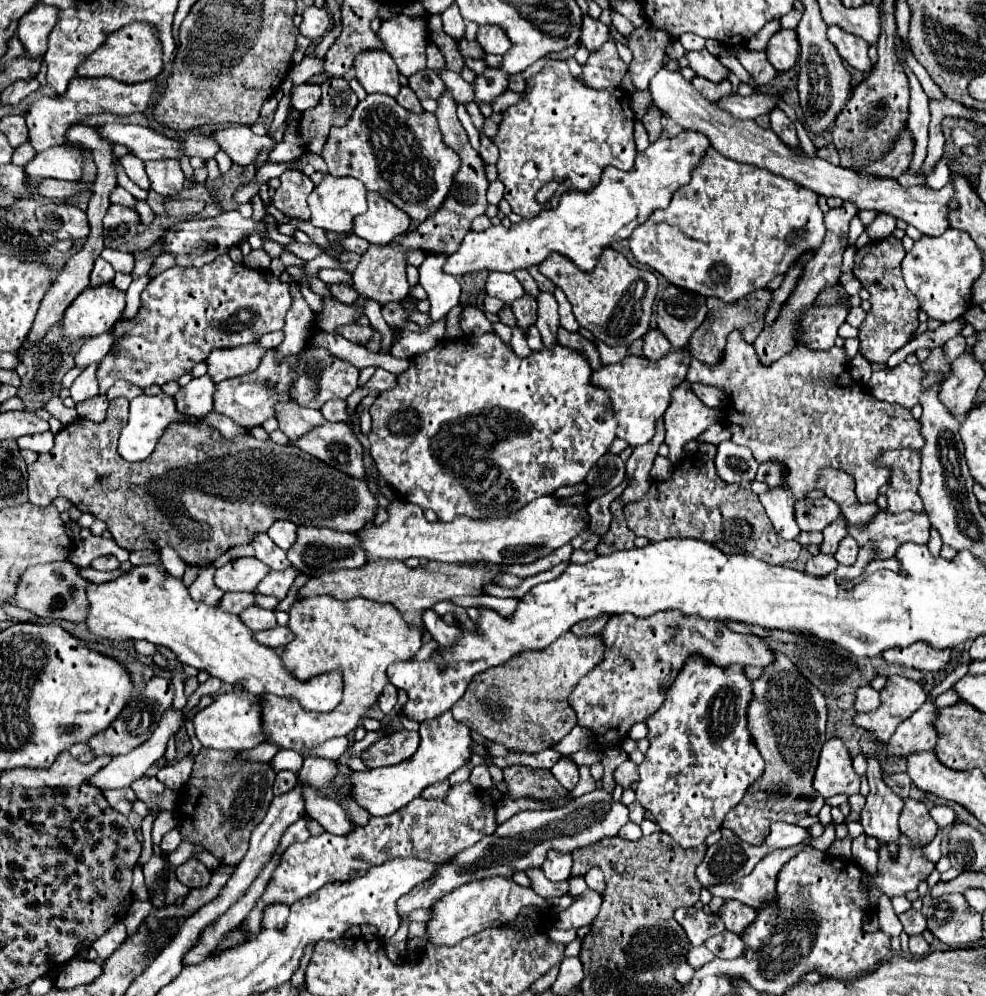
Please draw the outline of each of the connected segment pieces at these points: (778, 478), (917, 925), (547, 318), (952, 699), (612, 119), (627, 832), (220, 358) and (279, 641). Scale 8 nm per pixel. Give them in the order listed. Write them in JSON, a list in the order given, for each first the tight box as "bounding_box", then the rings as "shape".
[{"bounding_box":[757,463,783,489],"shape":[[[761,463],[757,469],[757,481],[767,483],[769,489],[781,487],[783,485],[783,467],[779,467],[779,463]]]},{"bounding_box":[899,909,927,935],"shape":[[[909,909],[909,911],[901,913],[899,921],[901,921],[907,935],[919,935],[919,933],[923,933],[927,929],[925,917],[921,915],[921,911],[915,911],[915,909]]]},{"bounding_box":[537,293,559,347],"shape":[[[539,293],[537,297],[537,329],[541,333],[543,345],[553,347],[557,345],[557,329],[559,329],[559,315],[557,315],[557,301],[551,293]]]},{"bounding_box":[936,688,959,711],"shape":[[[951,688],[936,698],[936,708],[938,711],[944,707],[951,706],[959,701],[957,693]]]},{"bounding_box":[491,61,635,219],"shape":[[[547,61],[545,67],[535,75],[533,85],[523,93],[521,101],[511,105],[499,123],[497,135],[491,139],[499,147],[497,173],[499,181],[505,185],[503,199],[511,205],[513,213],[523,219],[539,215],[543,209],[535,201],[535,193],[549,181],[559,183],[559,195],[563,191],[591,191],[599,183],[605,167],[613,165],[621,171],[629,171],[635,161],[635,141],[633,141],[635,115],[629,105],[629,93],[623,89],[591,89],[583,87],[575,77],[571,77],[565,61]]]},{"bounding_box":[617,821,641,841],"shape":[[[629,821],[627,825],[623,825],[621,829],[619,829],[619,833],[617,833],[621,839],[627,839],[627,841],[637,841],[639,837],[641,837],[641,829],[639,829],[639,825],[637,823],[633,823],[633,821]]]},{"bounding_box":[205,343,267,383],"shape":[[[257,343],[251,345],[239,345],[233,349],[215,349],[211,355],[205,359],[207,363],[207,373],[215,383],[241,377],[249,371],[255,371],[263,359],[267,349],[263,349]]]},{"bounding_box":[255,627,295,647],"shape":[[[273,627],[267,631],[259,631],[255,633],[255,639],[267,647],[285,647],[287,643],[291,643],[291,639],[295,639],[295,633],[289,627]]]}]

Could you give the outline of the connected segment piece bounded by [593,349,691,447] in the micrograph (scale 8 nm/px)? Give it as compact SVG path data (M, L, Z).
M671 349L667 357L649 361L645 357L625 357L615 365L605 365L593 373L595 387L603 387L611 399L615 419L619 423L617 437L629 447L649 443L655 433L655 421L665 413L671 401L671 391L685 379L691 355L687 349Z

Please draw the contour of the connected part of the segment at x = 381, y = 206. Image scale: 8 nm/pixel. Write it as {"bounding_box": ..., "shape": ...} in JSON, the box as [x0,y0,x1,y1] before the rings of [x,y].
{"bounding_box":[353,193,411,245],"shape":[[[367,193],[369,209],[355,217],[353,233],[369,243],[387,245],[397,235],[405,235],[411,227],[411,219],[399,207],[381,199],[379,193]]]}

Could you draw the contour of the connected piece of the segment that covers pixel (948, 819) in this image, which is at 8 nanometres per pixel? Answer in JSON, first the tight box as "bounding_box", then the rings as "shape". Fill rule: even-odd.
{"bounding_box":[929,805,955,827],"shape":[[[937,805],[937,807],[931,807],[929,815],[933,817],[933,821],[939,825],[939,827],[947,827],[955,821],[955,813],[951,807],[943,807],[943,805]]]}

